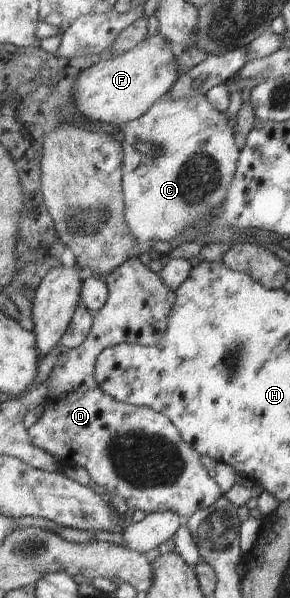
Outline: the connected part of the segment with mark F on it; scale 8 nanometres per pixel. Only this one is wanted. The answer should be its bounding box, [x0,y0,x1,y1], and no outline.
[73,32,180,124]

